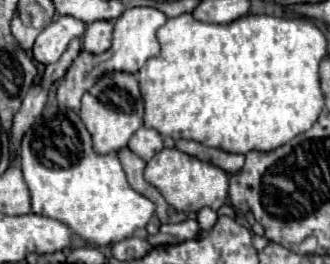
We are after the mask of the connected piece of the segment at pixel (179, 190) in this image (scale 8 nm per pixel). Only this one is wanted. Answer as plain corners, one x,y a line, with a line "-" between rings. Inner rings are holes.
164,148
152,160
148,160
144,168
144,178
160,190
160,194
172,208
186,214
194,214
204,206
218,210
226,204
228,198
228,174
224,170
214,164
200,162
198,158
188,156
176,148

